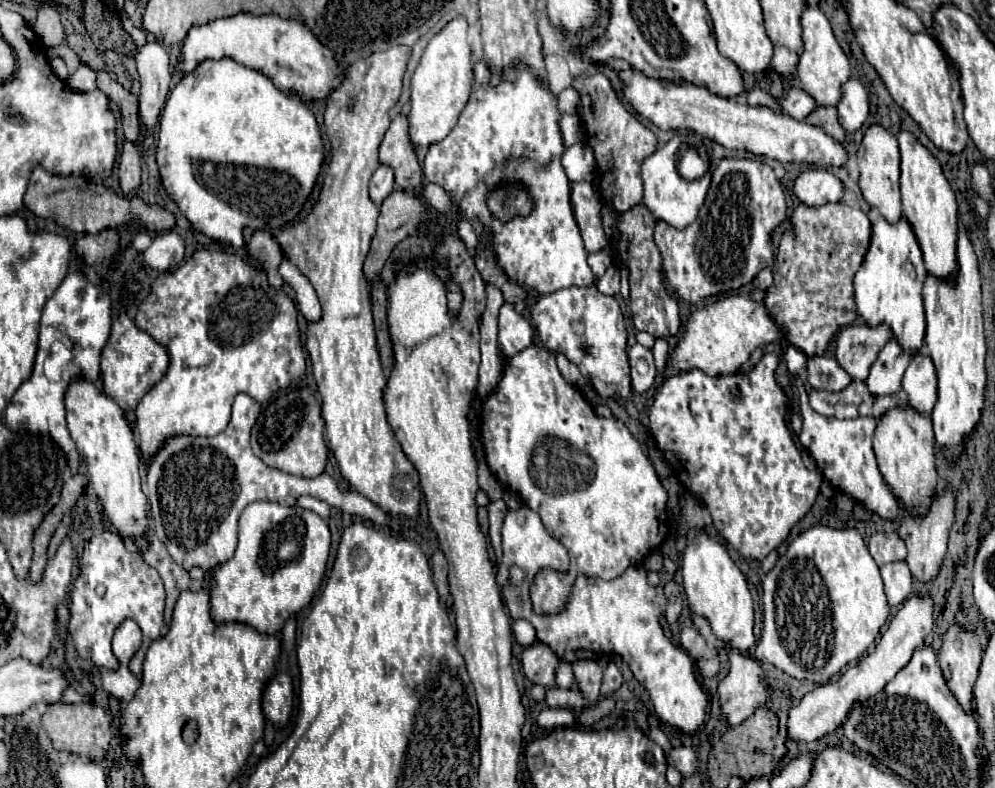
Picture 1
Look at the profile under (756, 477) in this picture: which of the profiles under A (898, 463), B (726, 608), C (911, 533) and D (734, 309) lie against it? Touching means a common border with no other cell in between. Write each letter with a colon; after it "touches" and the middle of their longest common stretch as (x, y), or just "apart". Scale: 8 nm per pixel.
A: apart
B: touches (724, 542)
C: apart
D: touches (708, 374)

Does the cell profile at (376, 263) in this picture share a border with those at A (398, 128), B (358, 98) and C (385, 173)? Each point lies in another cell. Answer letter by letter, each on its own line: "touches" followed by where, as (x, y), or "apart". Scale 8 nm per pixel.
A: touches (402, 190)
B: touches (370, 246)
C: touches (385, 198)

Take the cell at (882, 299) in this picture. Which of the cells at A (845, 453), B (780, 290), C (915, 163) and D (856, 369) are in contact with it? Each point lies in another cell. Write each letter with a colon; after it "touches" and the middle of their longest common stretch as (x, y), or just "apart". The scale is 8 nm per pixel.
A: apart
B: touches (859, 268)
C: touches (917, 244)
D: touches (878, 326)

